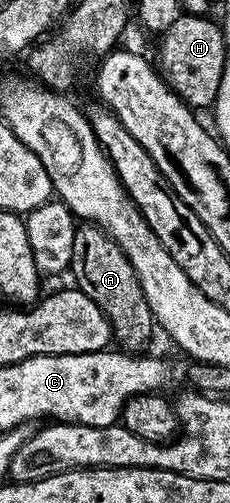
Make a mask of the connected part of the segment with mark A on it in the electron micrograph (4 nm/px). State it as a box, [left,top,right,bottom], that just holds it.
[69,227,157,355]

